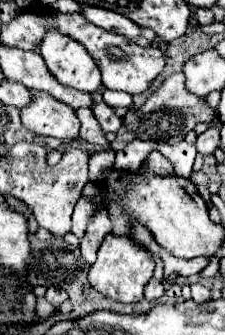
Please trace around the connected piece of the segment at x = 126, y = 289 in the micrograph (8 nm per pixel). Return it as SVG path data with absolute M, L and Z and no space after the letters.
M109 232L97 252L95 264L89 270L89 282L101 294L117 302L137 302L143 298L143 288L153 276L153 268L155 268L155 262L151 258L151 252L143 244L139 246L129 236L115 236Z

